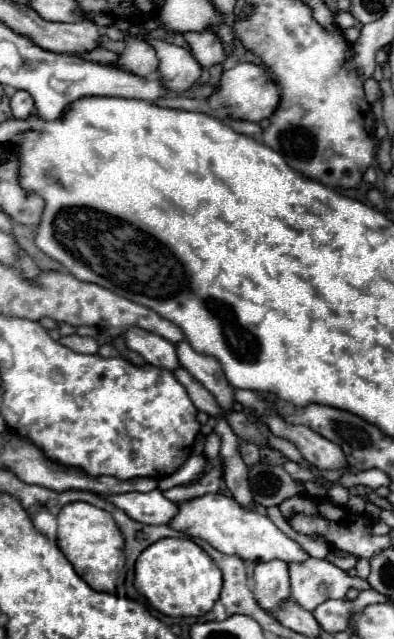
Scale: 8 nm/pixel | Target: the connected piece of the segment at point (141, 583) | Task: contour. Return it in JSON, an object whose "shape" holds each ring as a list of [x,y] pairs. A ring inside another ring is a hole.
{"shape":[[[160,539],[146,547],[136,561],[134,587],[148,599],[148,603],[170,617],[200,617],[208,613],[220,591],[222,571],[214,567],[214,561],[190,539]]]}

